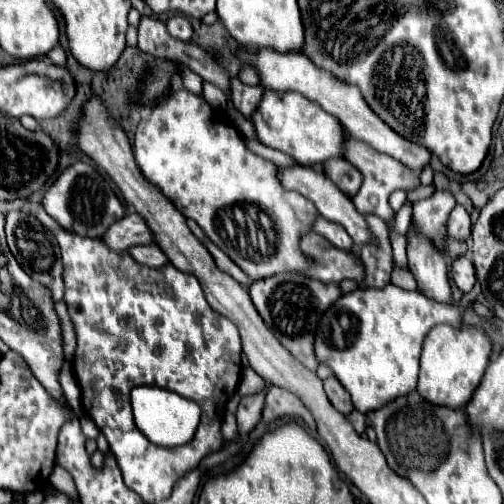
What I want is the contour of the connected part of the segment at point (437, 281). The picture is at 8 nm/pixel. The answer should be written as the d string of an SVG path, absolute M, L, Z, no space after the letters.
M413 230L407 232L407 258L409 270L417 280L417 292L437 302L451 302L451 286L443 256Z

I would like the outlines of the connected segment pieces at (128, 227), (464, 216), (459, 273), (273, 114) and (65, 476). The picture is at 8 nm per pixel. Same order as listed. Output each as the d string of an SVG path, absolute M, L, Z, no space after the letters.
M129 212L125 214L125 218L109 226L109 230L101 236L101 242L103 240L105 246L111 246L113 252L123 252L137 244L151 244L153 236L147 224L141 220L141 216L137 212Z
M455 206L451 216L449 216L449 222L447 222L447 232L449 236L453 238L467 238L469 232L471 232L471 218L469 218L469 212L463 208L463 206Z
M465 256L457 258L453 262L451 276L453 276L453 280L461 292L471 292L471 288L475 284L475 270L473 270L473 264L469 258L465 258Z
M265 90L251 116L251 122L261 144L295 158L301 166L313 166L331 158L341 158L341 140L345 138L345 128L341 128L337 118L321 110L319 104L309 102L297 92Z
M59 464L54 466L49 481L60 492L71 496L73 500L79 500L79 494L72 476Z

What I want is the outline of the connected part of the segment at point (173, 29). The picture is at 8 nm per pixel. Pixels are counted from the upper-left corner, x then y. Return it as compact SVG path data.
M173 16L173 18L169 18L169 20L165 22L165 26L167 26L169 34L171 34L173 38L177 38L177 40L187 42L187 40L191 40L191 36L193 36L193 26L191 26L189 18L185 18L185 16Z

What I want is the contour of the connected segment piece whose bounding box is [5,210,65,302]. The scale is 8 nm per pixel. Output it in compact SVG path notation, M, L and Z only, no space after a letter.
M11 210L5 216L5 234L7 234L7 244L9 250L13 252L15 260L19 262L19 266L37 282L41 282L43 286L53 290L55 302L59 302L63 298L65 292L65 284L63 284L63 264L61 264L61 252L57 246L57 238L51 230L45 230L45 226L41 222L37 222L37 218L33 214L25 214L21 210Z

